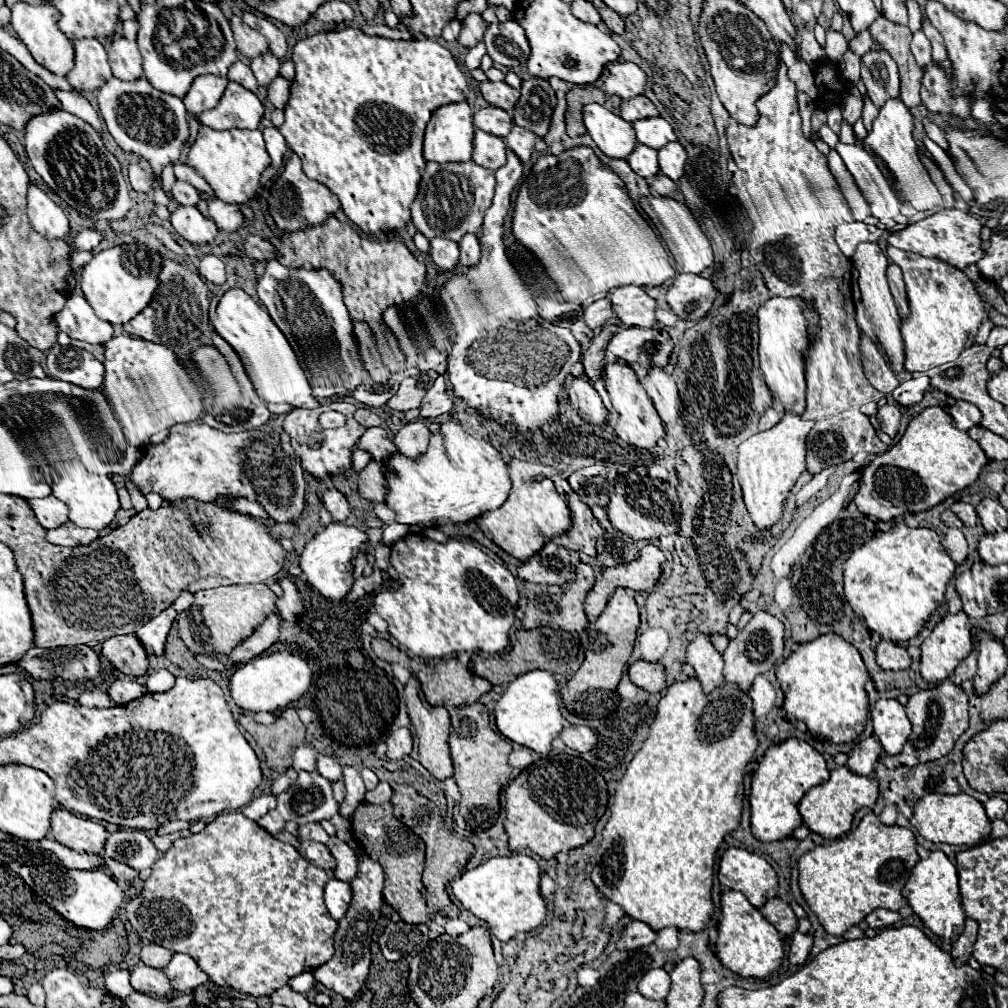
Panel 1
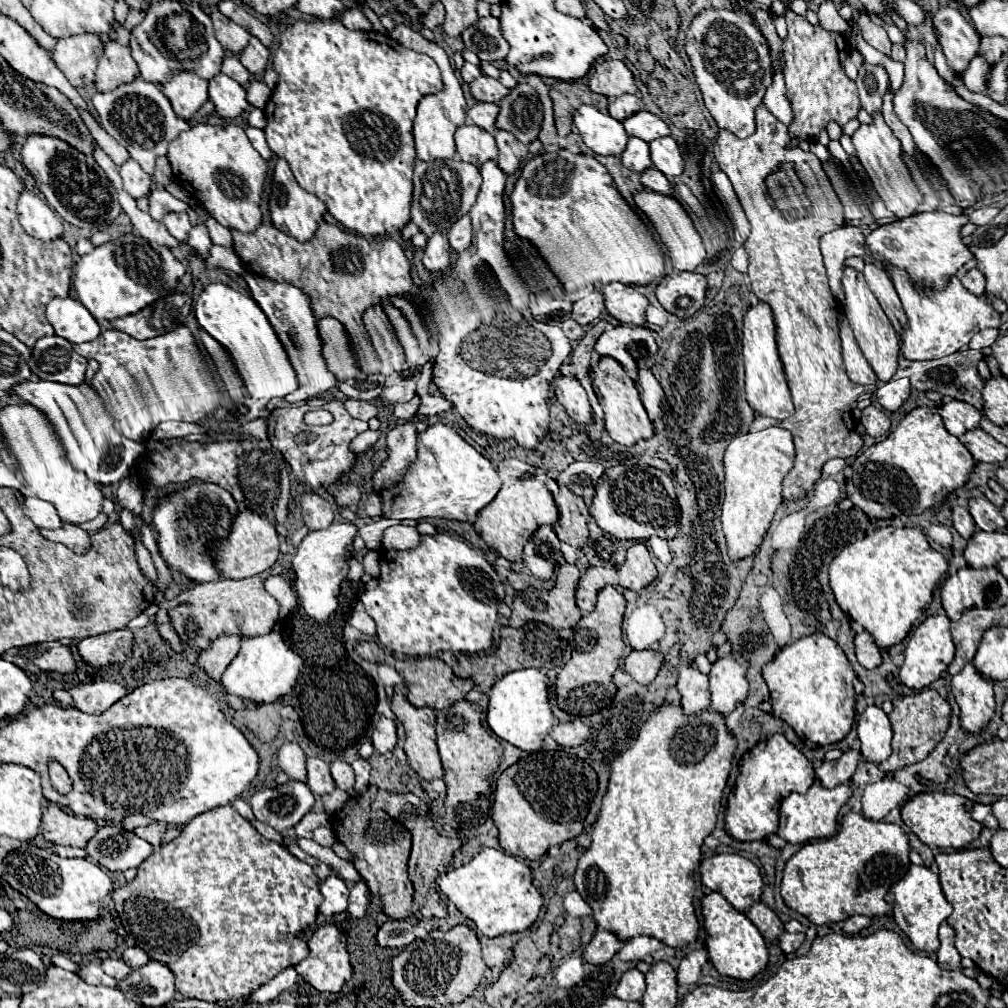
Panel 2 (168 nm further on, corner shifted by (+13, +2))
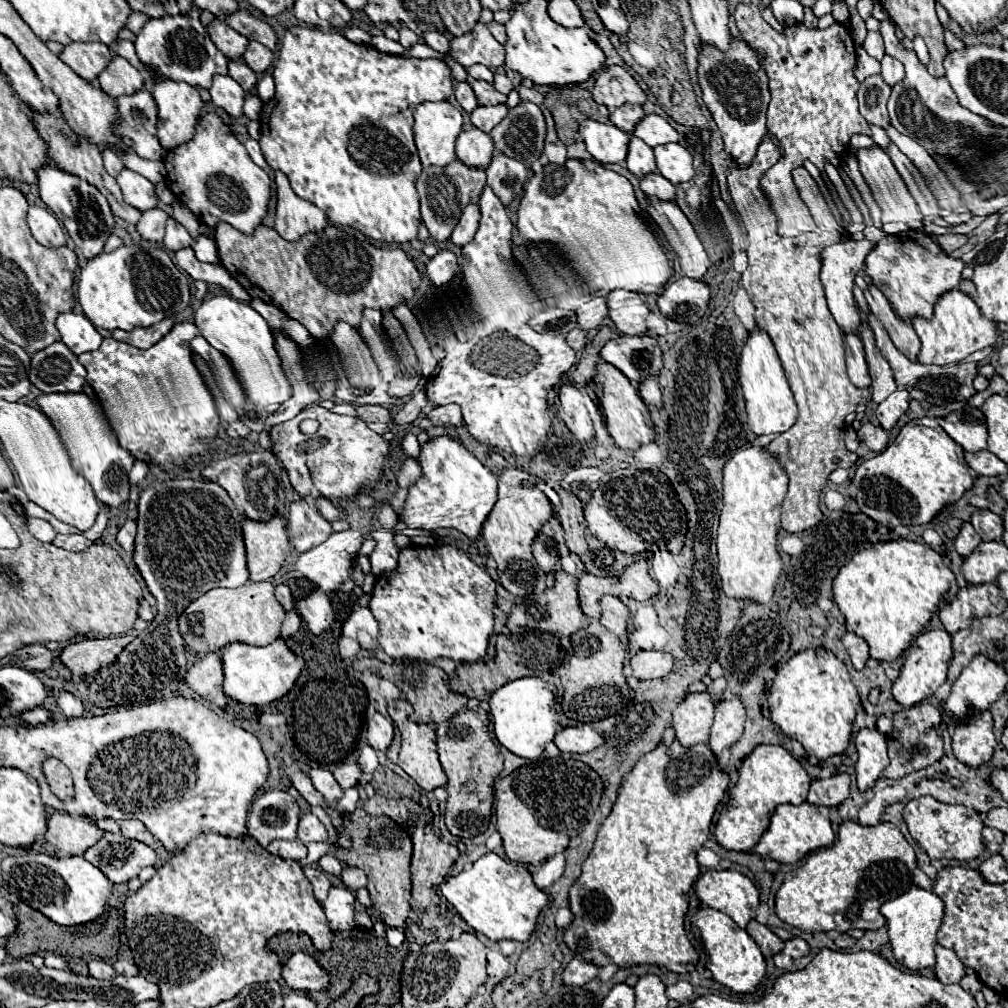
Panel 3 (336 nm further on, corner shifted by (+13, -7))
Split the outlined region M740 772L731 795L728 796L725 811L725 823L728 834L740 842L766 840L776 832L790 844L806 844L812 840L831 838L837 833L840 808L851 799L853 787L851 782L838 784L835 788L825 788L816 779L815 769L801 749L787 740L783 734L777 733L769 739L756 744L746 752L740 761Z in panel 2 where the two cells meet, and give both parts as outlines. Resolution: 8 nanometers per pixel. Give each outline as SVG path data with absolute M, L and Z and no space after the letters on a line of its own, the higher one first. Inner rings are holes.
M780 733L758 742L739 764L740 772L724 814L728 834L740 842L766 840L779 829L781 801L789 794L807 792L815 782L815 769L801 749Z
M815 779L807 792L789 794L781 801L779 829L776 833L792 845L831 838L839 829L837 824L839 810L851 799L852 794L851 782L838 784L835 788L825 788L818 779Z

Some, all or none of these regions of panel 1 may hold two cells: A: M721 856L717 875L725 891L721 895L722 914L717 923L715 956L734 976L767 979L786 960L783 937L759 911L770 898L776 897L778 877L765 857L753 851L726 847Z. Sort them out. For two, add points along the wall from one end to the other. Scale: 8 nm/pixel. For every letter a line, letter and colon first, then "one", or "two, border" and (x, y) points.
A: two, border (724, 889), (736, 889), (758, 909)

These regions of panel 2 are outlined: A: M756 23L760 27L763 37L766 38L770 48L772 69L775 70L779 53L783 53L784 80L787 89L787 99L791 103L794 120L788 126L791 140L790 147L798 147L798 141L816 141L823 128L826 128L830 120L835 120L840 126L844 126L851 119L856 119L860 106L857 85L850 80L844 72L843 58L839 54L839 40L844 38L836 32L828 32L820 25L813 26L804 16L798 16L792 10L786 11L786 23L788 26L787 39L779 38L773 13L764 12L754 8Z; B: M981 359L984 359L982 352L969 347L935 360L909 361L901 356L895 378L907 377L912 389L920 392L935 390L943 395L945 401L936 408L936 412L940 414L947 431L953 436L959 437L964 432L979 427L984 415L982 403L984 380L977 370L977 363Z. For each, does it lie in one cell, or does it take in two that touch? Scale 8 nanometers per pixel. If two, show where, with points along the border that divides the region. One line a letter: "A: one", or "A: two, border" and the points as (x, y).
A: one
B: two, border (945, 399), (947, 397), (960, 399), (982, 411)

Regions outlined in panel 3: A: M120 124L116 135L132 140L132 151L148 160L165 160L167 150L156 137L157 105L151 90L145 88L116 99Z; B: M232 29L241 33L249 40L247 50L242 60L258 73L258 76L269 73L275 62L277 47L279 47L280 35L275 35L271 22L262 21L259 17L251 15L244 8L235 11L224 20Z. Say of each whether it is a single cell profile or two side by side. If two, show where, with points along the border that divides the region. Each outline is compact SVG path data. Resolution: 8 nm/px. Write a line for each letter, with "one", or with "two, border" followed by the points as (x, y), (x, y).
A: one
B: two, border (249, 40), (258, 40), (274, 51)

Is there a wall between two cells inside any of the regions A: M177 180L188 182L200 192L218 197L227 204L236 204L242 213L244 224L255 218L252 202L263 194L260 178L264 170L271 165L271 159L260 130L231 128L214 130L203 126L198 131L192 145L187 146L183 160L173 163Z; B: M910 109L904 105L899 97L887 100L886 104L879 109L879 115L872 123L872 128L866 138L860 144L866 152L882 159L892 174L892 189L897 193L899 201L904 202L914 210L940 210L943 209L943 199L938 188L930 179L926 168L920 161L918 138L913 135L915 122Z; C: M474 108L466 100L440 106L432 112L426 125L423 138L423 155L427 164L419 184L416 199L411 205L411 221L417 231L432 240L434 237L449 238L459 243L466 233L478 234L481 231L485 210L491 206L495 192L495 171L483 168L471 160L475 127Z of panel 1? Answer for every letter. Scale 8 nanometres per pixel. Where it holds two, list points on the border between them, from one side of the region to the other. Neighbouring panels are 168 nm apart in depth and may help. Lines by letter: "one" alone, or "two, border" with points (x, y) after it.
A: two, border (183, 159), (209, 185), (216, 196)
B: one
C: two, border (470, 159), (467, 161), (448, 161), (444, 163), (427, 161)

